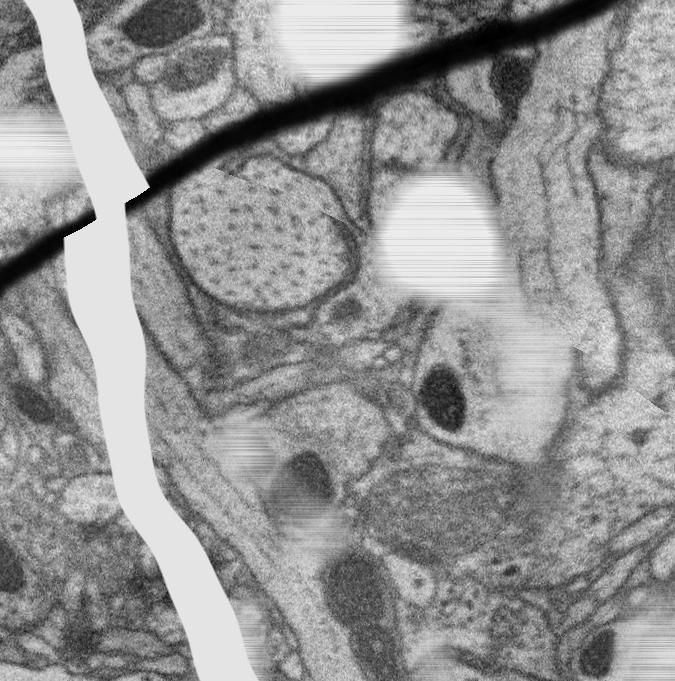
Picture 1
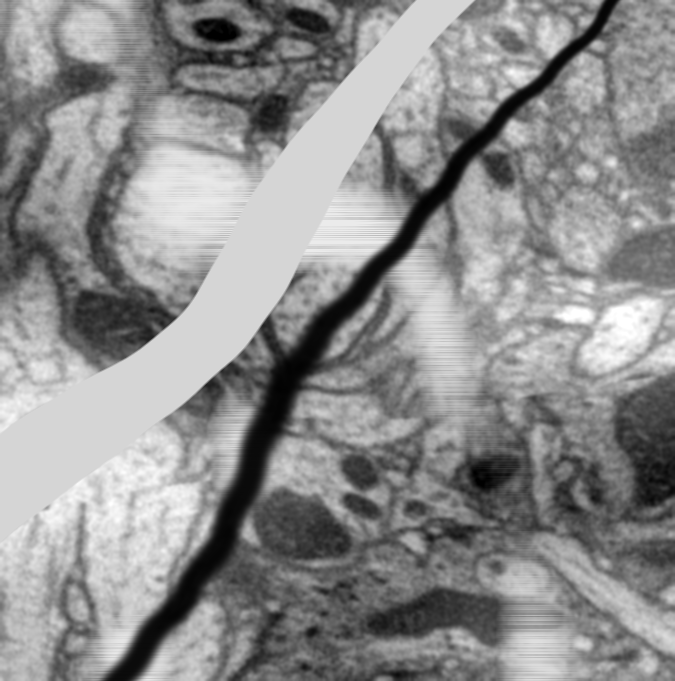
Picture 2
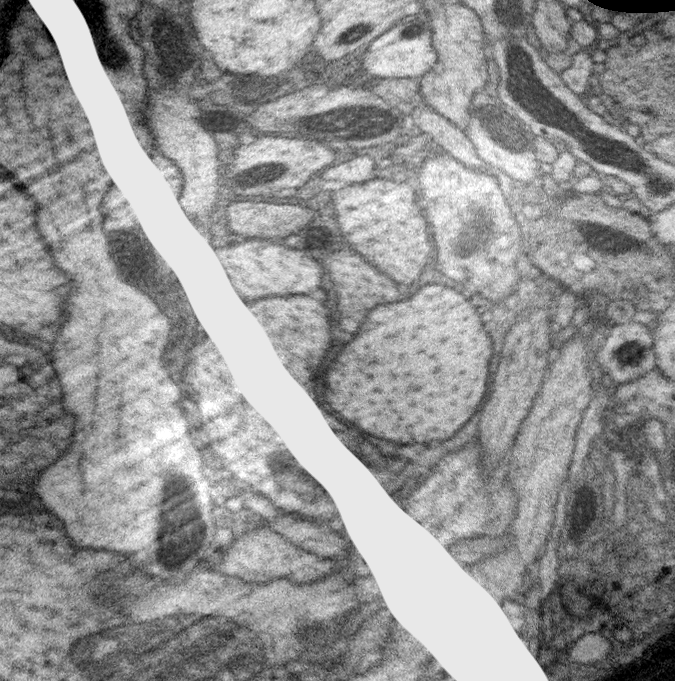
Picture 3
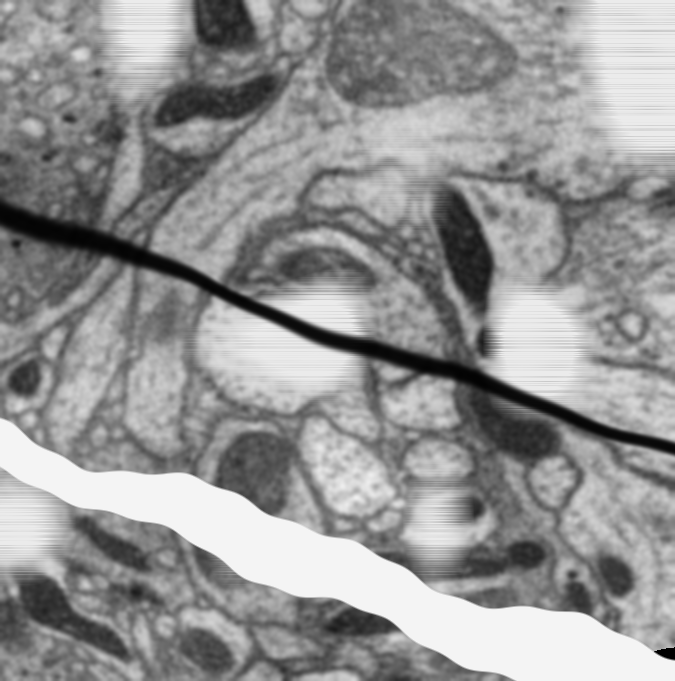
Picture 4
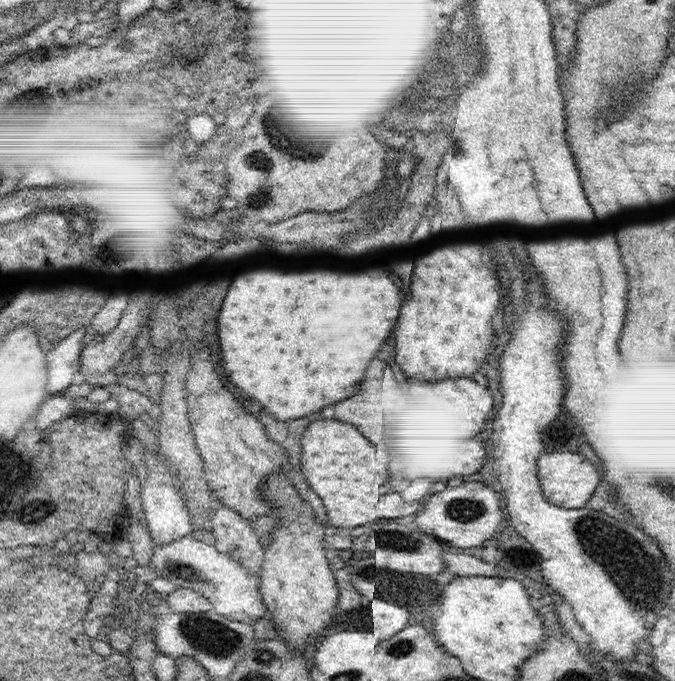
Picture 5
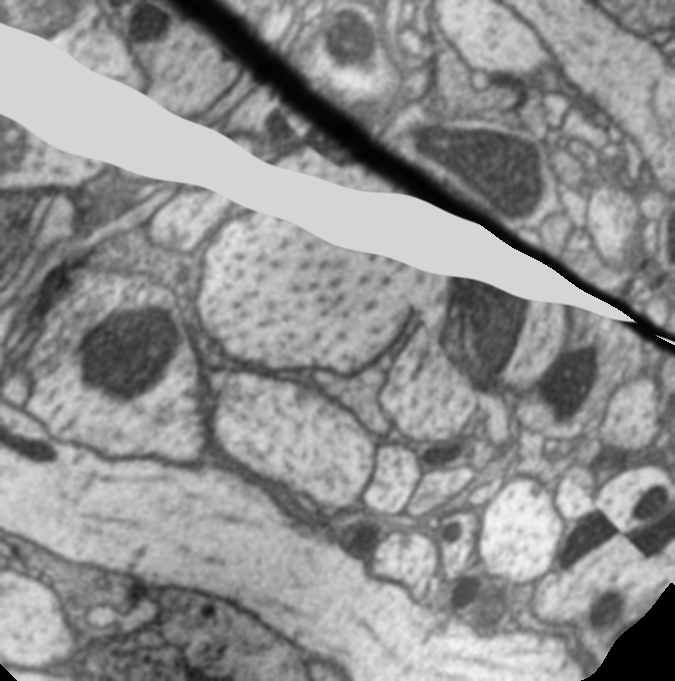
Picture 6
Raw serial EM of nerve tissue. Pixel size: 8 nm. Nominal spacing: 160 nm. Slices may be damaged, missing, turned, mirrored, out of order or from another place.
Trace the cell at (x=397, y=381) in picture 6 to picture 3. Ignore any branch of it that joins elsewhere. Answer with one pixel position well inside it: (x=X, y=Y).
(x=380, y=217)

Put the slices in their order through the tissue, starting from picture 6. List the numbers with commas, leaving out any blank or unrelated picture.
6, 2, 5, 1, 3, 4

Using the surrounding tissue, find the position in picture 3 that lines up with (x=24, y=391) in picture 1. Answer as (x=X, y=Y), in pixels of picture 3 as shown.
(x=571, y=528)

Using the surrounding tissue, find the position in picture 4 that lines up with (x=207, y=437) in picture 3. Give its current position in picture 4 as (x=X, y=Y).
(x=448, y=313)

